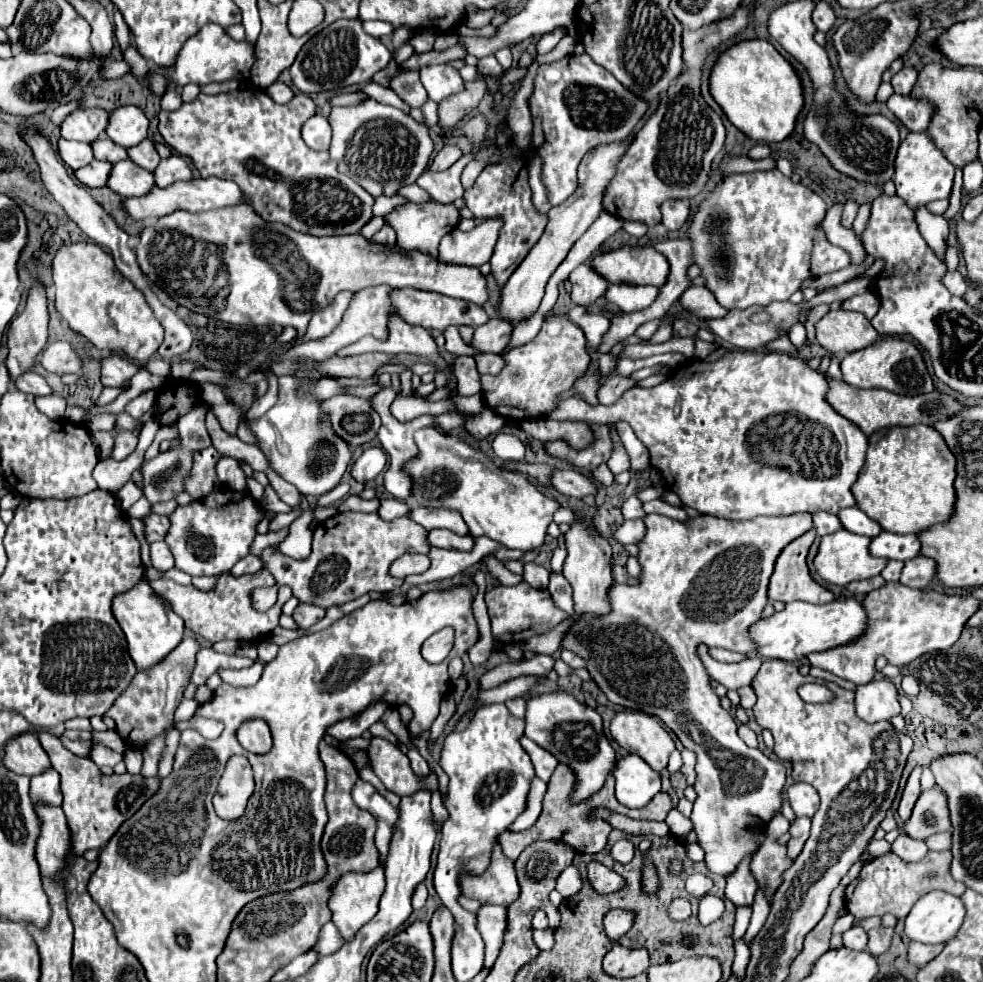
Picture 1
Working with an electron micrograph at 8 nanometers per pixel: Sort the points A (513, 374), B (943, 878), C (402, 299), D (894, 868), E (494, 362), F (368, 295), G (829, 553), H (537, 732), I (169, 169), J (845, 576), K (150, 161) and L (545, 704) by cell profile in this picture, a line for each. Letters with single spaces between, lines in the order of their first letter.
A
B D
C
E
F
G J
H L
I
K

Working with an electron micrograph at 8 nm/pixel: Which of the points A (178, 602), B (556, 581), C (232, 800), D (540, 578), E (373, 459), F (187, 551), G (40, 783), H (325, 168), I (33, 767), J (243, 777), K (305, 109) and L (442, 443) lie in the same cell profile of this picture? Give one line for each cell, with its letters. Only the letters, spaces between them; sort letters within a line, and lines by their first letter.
A
B
C J
D
E
F
G
H K
I
L

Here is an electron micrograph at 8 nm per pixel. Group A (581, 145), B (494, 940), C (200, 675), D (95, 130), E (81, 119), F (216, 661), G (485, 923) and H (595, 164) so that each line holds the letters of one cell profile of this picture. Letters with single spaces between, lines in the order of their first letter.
A
B G
C F
D E
H

